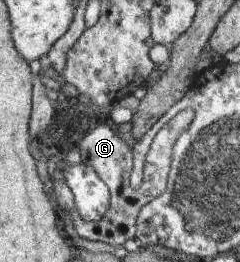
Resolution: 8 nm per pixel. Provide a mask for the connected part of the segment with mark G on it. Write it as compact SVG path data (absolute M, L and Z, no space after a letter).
M104 122L93 124L78 143L82 161L86 161L96 170L111 191L111 208L99 222L82 219L76 208L73 193L65 180L53 184L54 193L58 193L58 197L60 197L58 209L67 212L68 217L74 223L75 233L86 241L98 241L98 245L108 243L108 245L118 246L124 245L128 239L136 240L139 213L142 207L149 204L152 199L132 186L132 145L128 143L130 139L127 135L121 135L111 122Z

